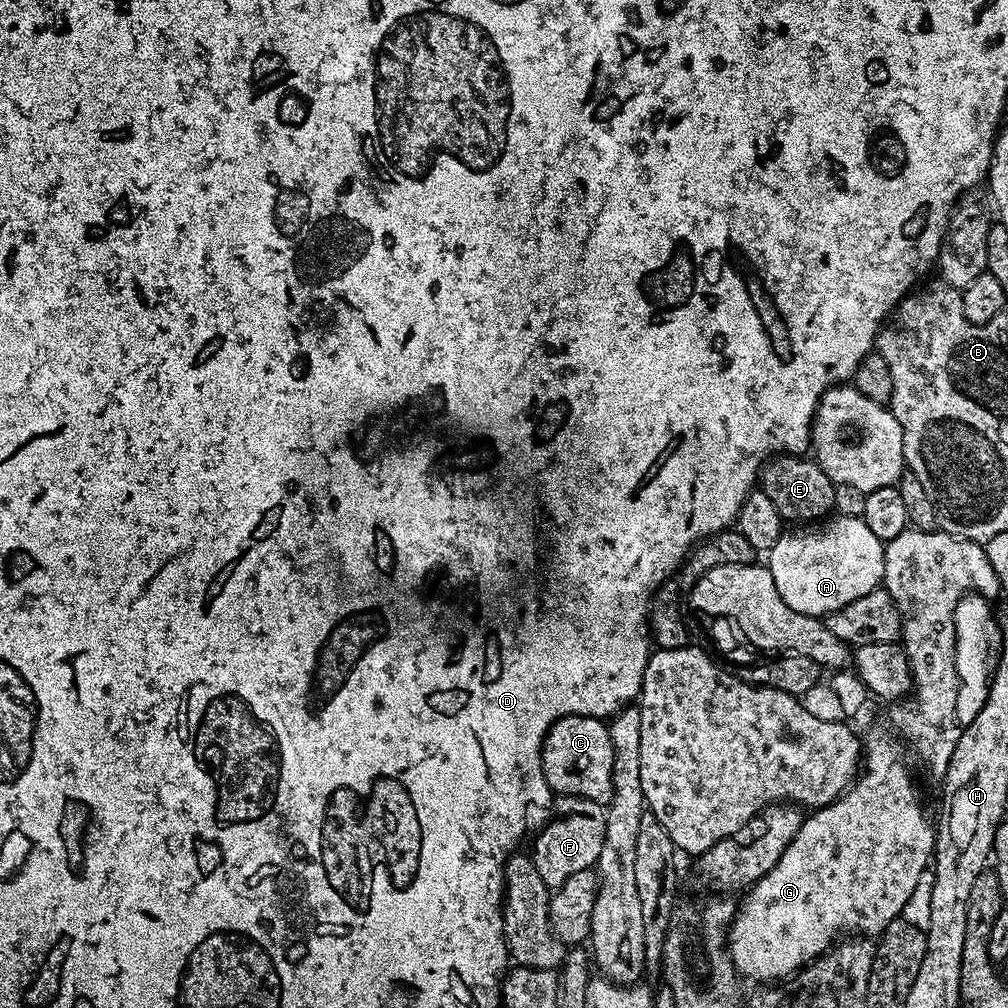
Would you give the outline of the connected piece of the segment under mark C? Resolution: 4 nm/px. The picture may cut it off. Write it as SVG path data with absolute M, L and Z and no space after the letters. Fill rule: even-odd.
M563 716L555 720L544 739L540 761L546 782L560 796L580 796L581 801L607 805L612 798L614 748L608 725L599 716Z

